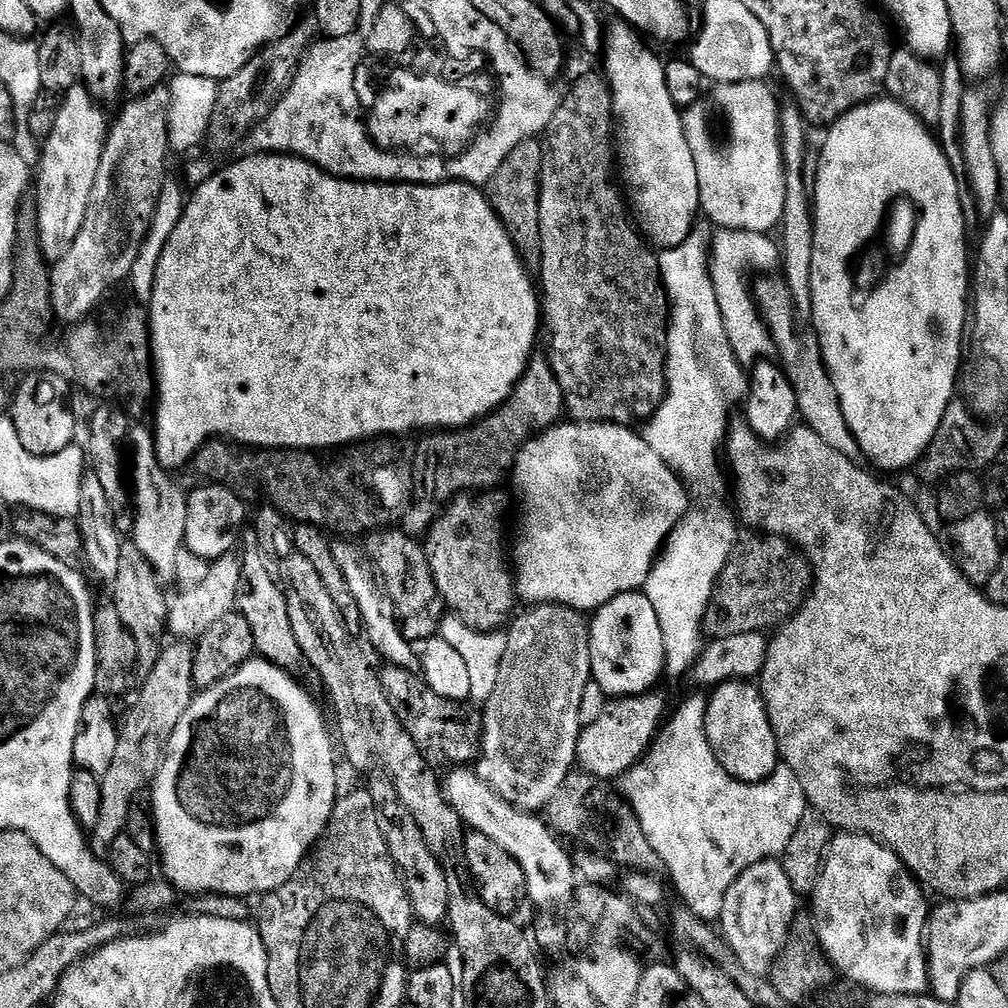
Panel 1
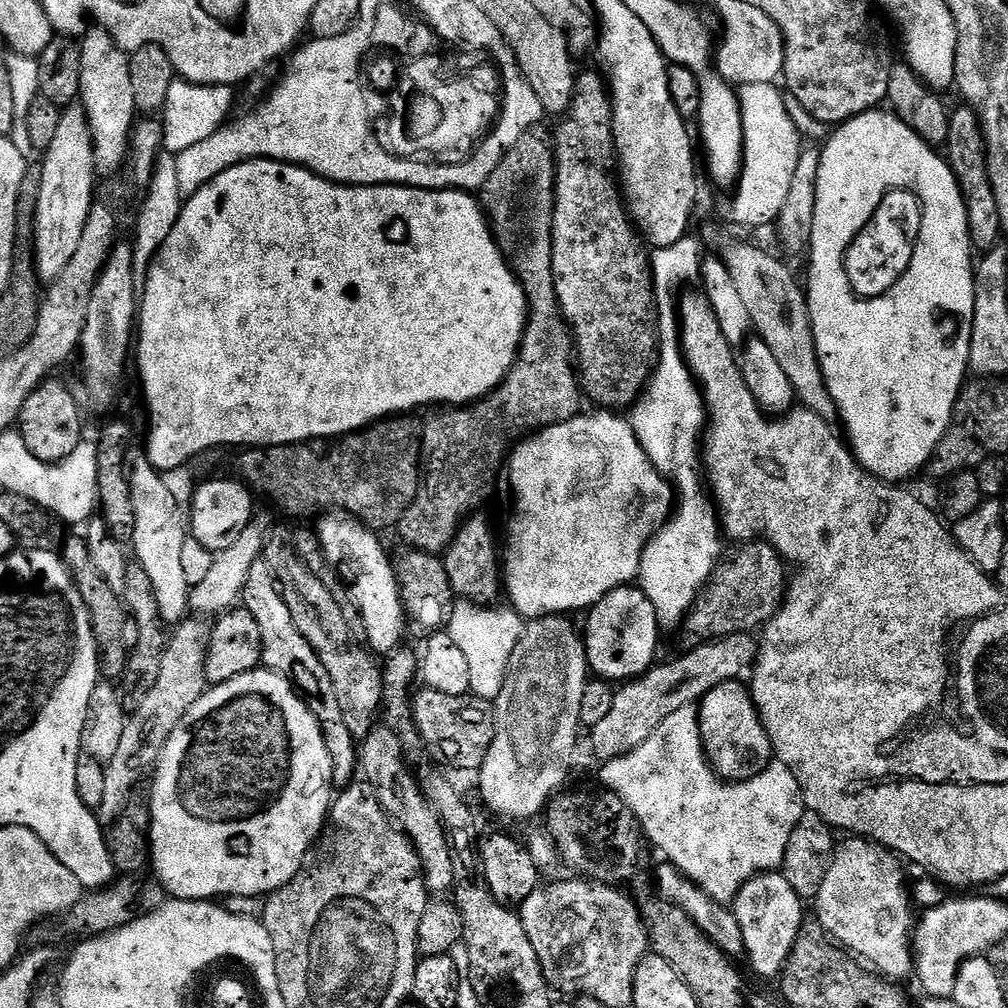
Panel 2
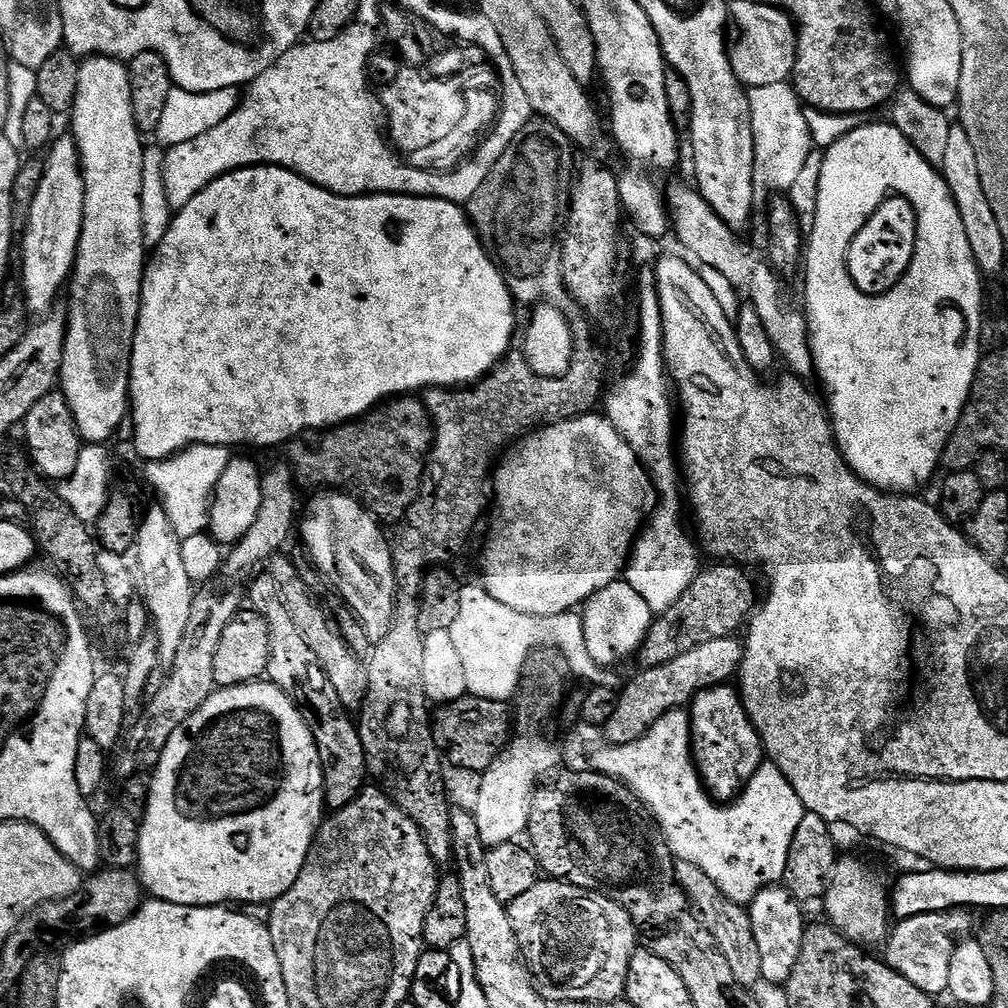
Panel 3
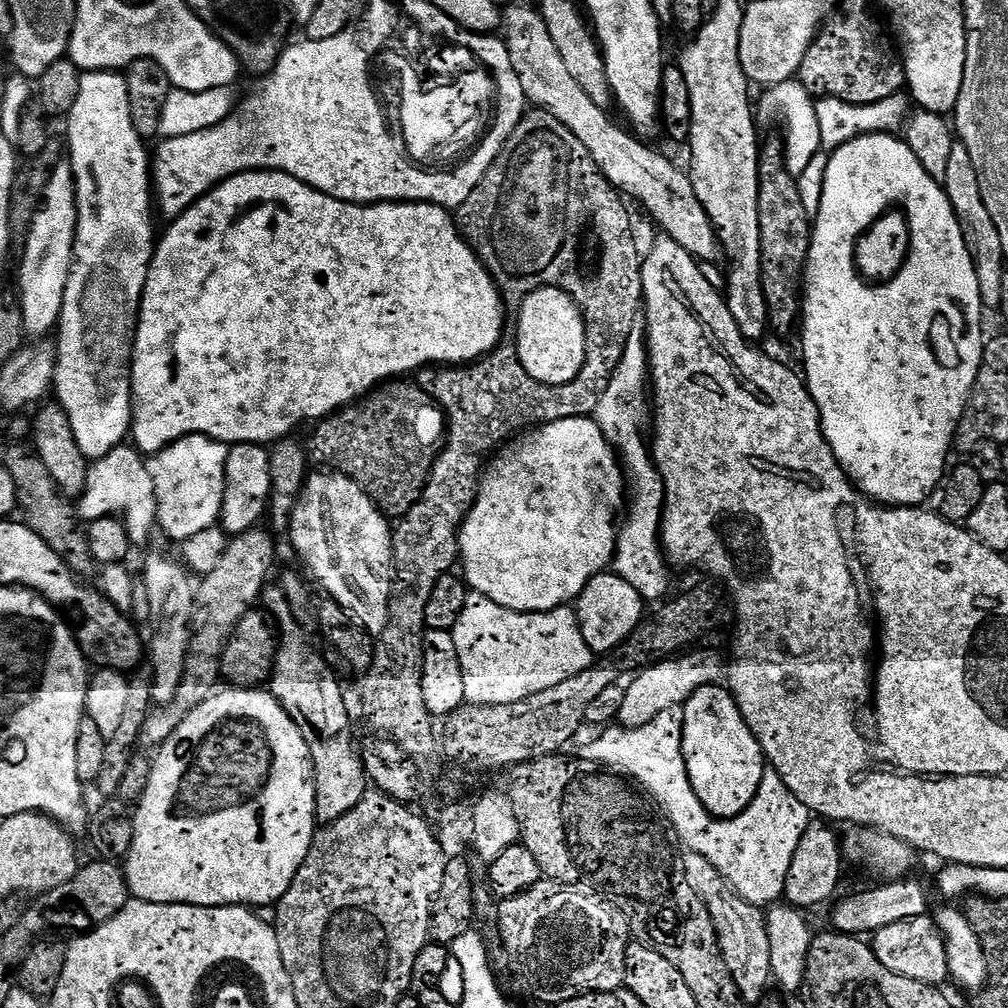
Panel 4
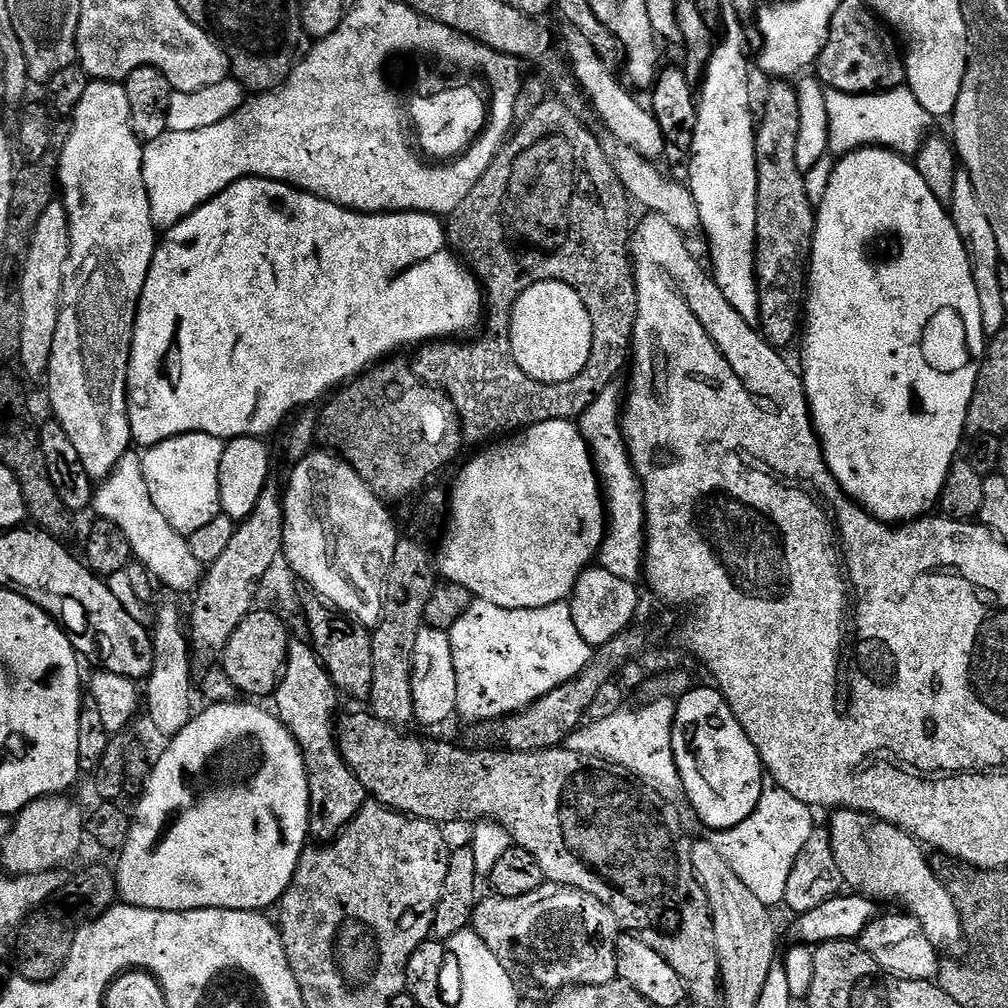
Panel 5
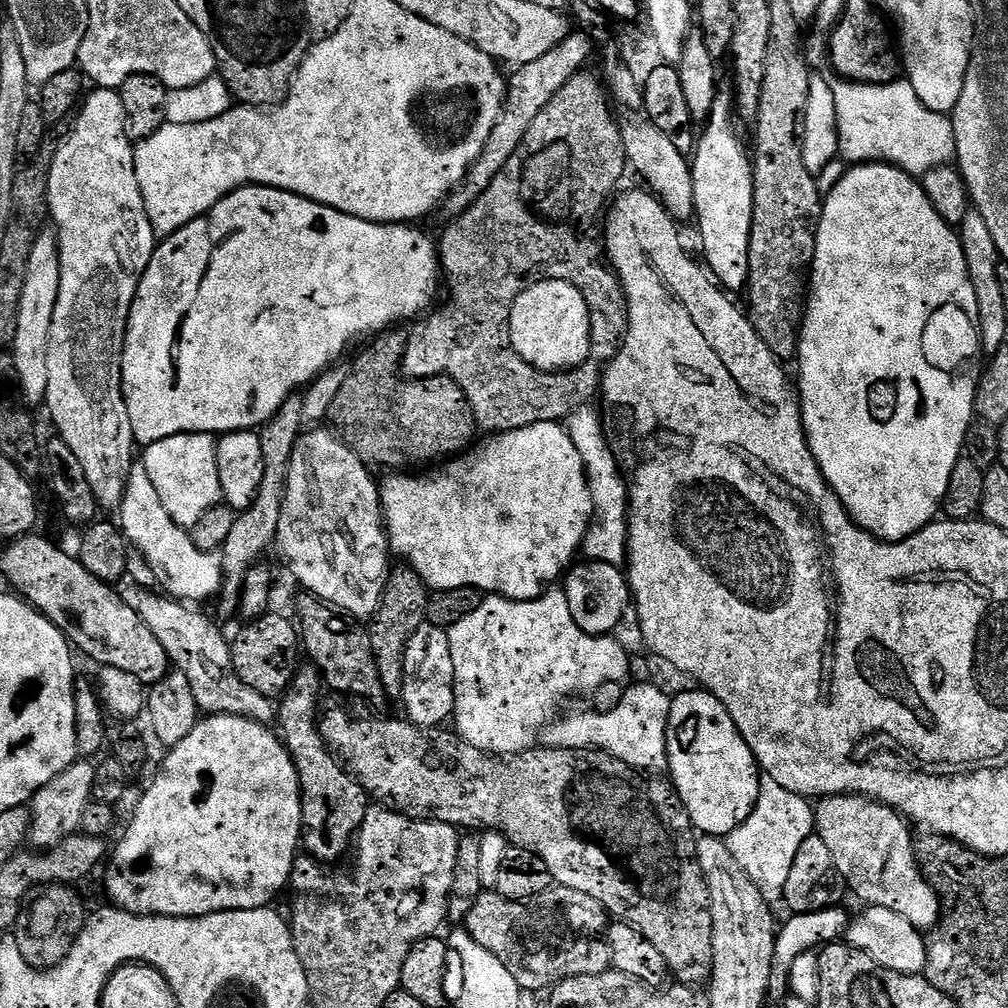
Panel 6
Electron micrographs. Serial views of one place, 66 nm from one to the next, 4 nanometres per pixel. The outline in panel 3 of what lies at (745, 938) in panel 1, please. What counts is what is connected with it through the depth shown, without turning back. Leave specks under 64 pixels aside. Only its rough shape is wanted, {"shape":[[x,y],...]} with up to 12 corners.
{"shape":[[783,886],[752,900],[762,980],[792,977],[806,927]]}

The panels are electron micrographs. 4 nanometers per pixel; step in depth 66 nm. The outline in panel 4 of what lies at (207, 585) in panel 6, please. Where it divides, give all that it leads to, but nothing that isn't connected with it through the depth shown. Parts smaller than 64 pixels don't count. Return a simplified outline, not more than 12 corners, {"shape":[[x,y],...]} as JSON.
{"shape":[[121,446],[88,469],[78,512],[124,521],[133,545],[158,528],[147,459]]}

